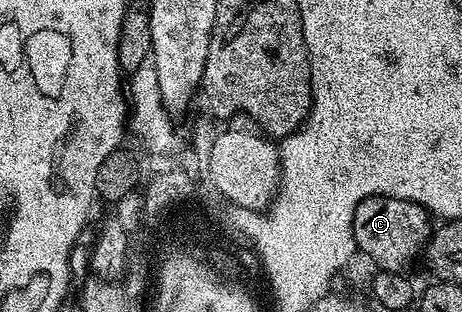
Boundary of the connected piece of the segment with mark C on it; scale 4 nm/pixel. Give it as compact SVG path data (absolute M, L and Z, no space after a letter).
M378 196L368 198L355 208L353 217L353 235L358 251L371 256L378 268L400 271L413 257L420 255L429 243L431 233L431 215L418 202L408 202L402 198Z

